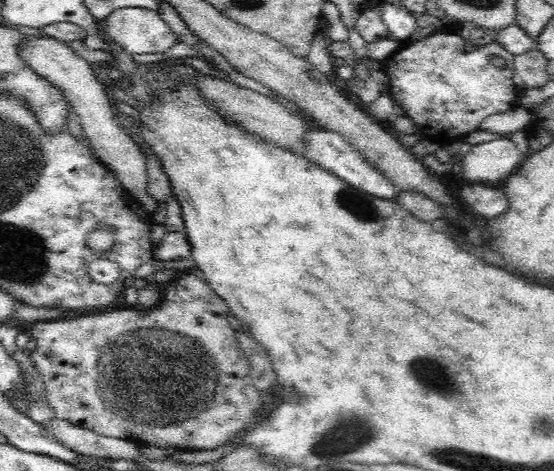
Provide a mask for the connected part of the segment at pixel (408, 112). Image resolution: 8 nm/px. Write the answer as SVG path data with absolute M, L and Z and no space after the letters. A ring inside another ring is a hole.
M440 28L436 34L402 43L383 61L383 70L389 78L389 94L393 100L401 102L405 115L416 124L418 133L429 139L439 138L437 136L458 136L463 139L470 132L479 130L480 124L488 116L509 112L518 106L519 94L513 83L514 54L507 52L497 41L467 48L463 37L455 29L449 31L449 28ZM493 56L503 58L505 66L494 66L491 63Z

